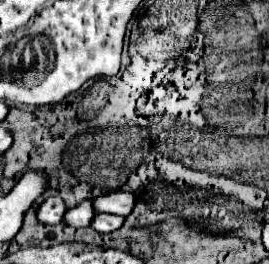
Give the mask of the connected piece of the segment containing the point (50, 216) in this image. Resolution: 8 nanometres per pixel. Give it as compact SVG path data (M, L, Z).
M48 197L40 209L38 209L38 221L46 223L46 225L56 225L64 221L64 213L66 213L66 203L60 197Z

